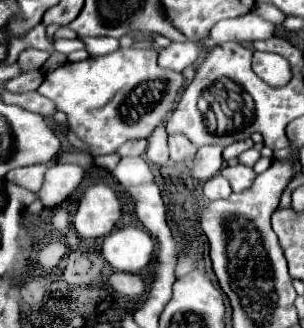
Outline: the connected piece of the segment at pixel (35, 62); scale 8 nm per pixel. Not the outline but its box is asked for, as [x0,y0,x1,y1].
[17,49,49,71]

